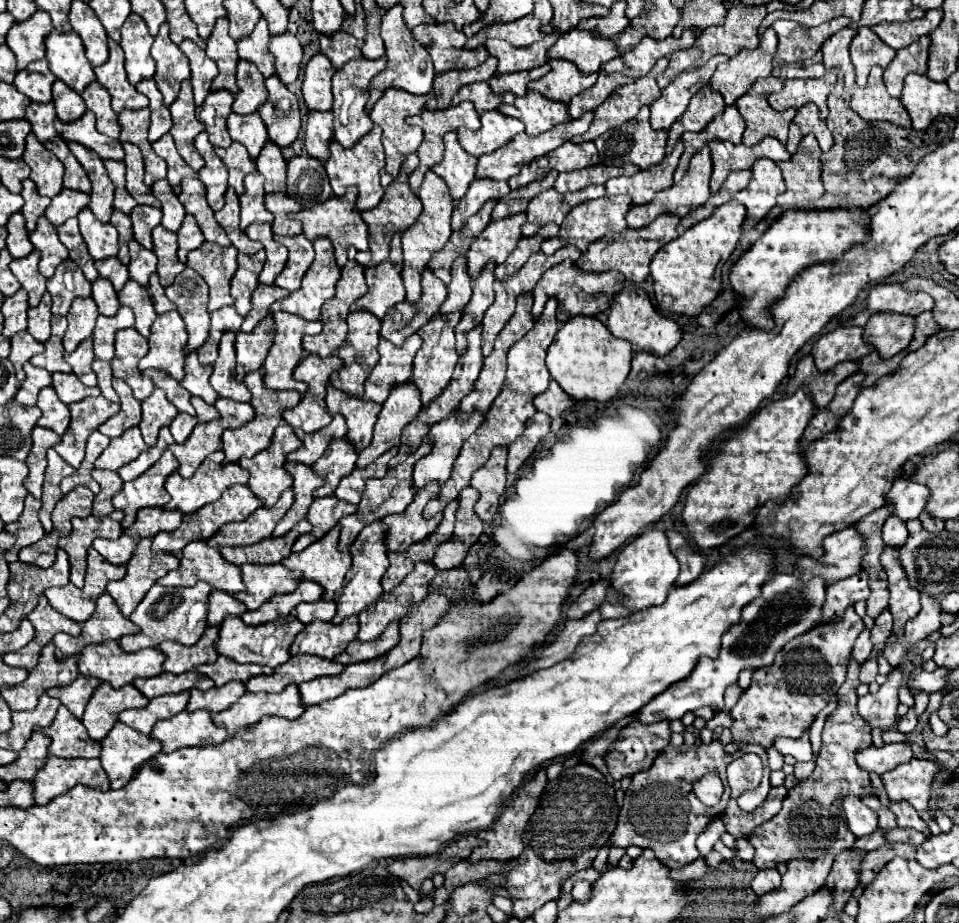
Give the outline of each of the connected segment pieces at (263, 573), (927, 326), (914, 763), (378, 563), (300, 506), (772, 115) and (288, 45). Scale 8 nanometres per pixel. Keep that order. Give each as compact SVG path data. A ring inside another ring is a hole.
M245 566L241 568L241 576L245 582L245 590L233 594L239 602L247 606L247 610L257 610L261 604L271 600L273 596L289 594L297 588L297 580L285 572L285 566Z
M923 312L917 316L917 348L921 348L925 344L925 340L933 334L937 334L941 330L941 326L935 322L931 312Z
M911 758L907 764L897 766L881 780L891 800L907 800L917 812L929 810L931 784L941 772L941 766L933 760Z
M373 522L373 524L365 526L361 530L361 534L355 538L355 542L349 546L349 552L353 556L353 564L351 564L349 576L345 576L345 588L341 588L341 592L337 592L337 600L335 600L337 614L331 620L333 624L339 624L347 616L361 614L365 608L375 604L379 600L379 596L383 594L381 576L385 574L385 568L389 566L387 550L385 550L385 544L383 544L383 536L385 536L385 524Z
M287 464L285 470L291 474L293 478L293 494L295 494L295 502L289 508L289 512L277 522L273 536L281 538L283 534L287 534L299 520L305 518L305 512L309 510L309 504L313 502L313 490L319 488L323 484L321 476L317 476L311 468L305 468L303 464Z
M769 76L769 78L755 80L749 92L737 100L735 106L745 120L745 132L743 132L745 146L753 146L765 136L773 136L785 144L787 128L797 110L789 108L785 112L775 112L767 104L767 96L777 90L781 90L781 80Z
M281 34L281 36L273 36L269 42L271 54L275 56L275 72L281 78L283 84L293 84L299 76L299 68L301 68L301 44L293 34Z

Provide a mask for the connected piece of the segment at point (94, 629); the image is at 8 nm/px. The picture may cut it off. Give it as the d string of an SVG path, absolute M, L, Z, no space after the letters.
M105 592L97 600L95 612L83 624L83 630L77 638L83 638L85 646L89 646L89 644L101 644L105 640L119 640L125 634L137 634L137 626L129 618L121 616L113 598Z

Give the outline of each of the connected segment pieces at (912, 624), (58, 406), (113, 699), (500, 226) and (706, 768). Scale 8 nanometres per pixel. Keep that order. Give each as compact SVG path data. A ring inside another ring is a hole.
M921 594L921 610L913 620L907 622L907 626L905 626L905 642L909 646L915 646L917 640L923 640L927 634L939 630L941 628L939 614L941 614L939 600L933 598L931 594Z
M47 386L39 392L37 406L43 412L41 418L37 420L37 426L49 428L49 430L53 430L61 436L69 426L69 408L67 408L67 404L63 404L59 400L59 396L55 394L55 390L51 386Z
M99 684L85 708L83 726L87 728L87 734L99 742L107 736L109 728L113 728L119 712L143 706L147 706L145 696L141 696L131 684L119 690L109 688L109 684Z
M525 214L509 216L509 220L491 222L481 232L481 236L471 244L467 252L467 268L473 280L477 280L489 260L495 260L495 264L503 264L507 260L507 256L517 248L517 242L521 240L523 222Z
M713 740L711 744L701 744L701 746L697 746L697 744L693 744L693 746L667 746L665 750L661 750L659 752L659 756L657 756L657 760L653 762L653 766L649 768L649 770L645 770L645 772L637 772L635 776L633 776L633 782L631 782L631 786L627 788L627 792L625 792L625 800L623 800L623 808L621 808L621 812L619 812L619 820L617 820L617 828L615 828L615 832L611 834L611 846L621 846L621 848L627 848L627 846L639 846L639 848L653 848L655 850L655 854L657 854L657 858L661 858L661 862L665 862L665 864L669 864L671 868L681 868L681 866L685 866L685 864L689 864L689 862L693 862L697 856L699 856L699 850L697 850L697 846L695 846L695 840L697 840L697 836L705 830L705 826L715 818L715 816L719 816L719 814L723 814L723 810L727 808L727 800L729 800L729 788L727 788L727 782L725 782L725 766L729 764L733 760L733 756L731 754L727 754L725 752L725 748L723 748L723 744L719 742L719 740ZM709 772L717 772L719 776L721 776L721 780L723 780L723 784L725 784L725 792L723 792L723 796L721 796L721 802L717 804L717 806L705 806L697 796L695 796L695 792L693 792L693 784L697 782L697 780L701 780L705 774L709 774Z

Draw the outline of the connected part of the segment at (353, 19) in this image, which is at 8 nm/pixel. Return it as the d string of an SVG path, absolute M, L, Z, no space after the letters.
M347 16L343 20L343 30L359 40L363 40L367 36L367 22L365 16Z

